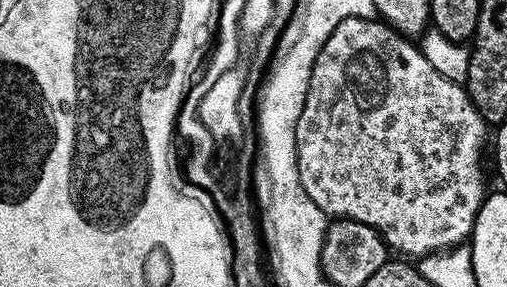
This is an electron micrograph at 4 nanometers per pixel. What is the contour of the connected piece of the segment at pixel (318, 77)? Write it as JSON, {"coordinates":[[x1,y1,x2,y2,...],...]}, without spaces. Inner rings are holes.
{"coordinates":[[352,17,340,21,336,29,324,41,310,74,310,88,304,101,304,109,300,113,300,121,296,125,296,149,298,150,298,172,300,185,304,185,304,193,316,201,316,205,328,217,334,219,351,219,364,225,372,225,380,234,387,248,403,251,406,257,431,255,433,251,444,251,465,244,474,234,474,222,478,210,482,208,482,200,488,194,486,179,482,176,482,146,487,146,486,130,488,124,476,105,470,100,462,83,453,83,444,73,437,71,422,52,421,46,414,47,409,38,398,34,393,27,387,27,377,18,361,19]]}

